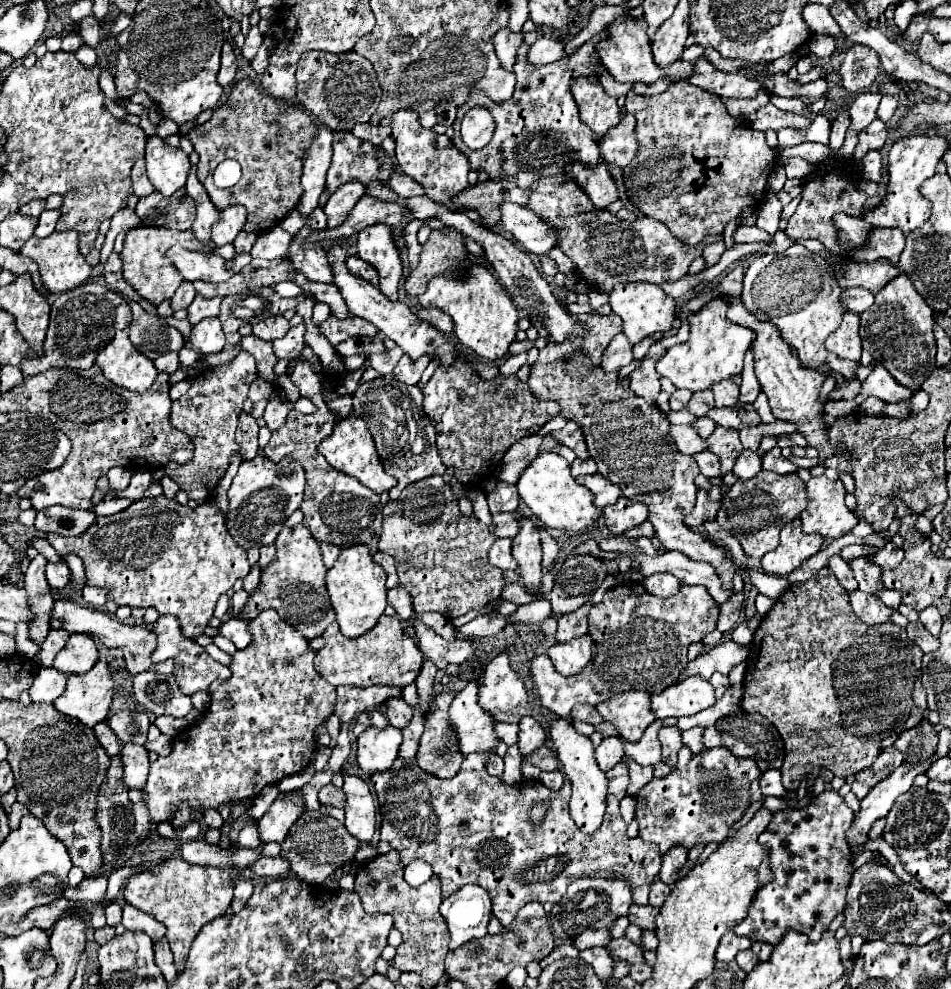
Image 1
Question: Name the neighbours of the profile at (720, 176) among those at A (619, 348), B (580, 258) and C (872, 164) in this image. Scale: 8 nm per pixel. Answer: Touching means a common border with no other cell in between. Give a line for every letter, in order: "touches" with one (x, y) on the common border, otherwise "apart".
A: apart
B: touches (672, 233)
C: apart

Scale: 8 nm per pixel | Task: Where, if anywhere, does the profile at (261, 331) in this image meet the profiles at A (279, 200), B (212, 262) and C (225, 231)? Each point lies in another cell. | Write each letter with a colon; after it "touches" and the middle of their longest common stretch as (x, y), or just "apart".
A: apart
B: apart
C: apart

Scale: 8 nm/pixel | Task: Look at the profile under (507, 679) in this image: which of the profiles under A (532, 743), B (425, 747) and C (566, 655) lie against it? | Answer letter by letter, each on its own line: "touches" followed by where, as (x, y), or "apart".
A: touches (524, 716)
B: apart
C: apart

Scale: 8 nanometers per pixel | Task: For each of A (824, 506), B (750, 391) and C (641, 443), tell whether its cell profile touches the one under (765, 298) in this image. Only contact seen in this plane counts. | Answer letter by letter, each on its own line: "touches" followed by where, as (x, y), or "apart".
A: apart
B: apart
C: apart

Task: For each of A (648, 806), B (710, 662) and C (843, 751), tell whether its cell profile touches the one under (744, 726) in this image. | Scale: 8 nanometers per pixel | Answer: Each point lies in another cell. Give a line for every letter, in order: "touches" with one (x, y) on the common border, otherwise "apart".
A: touches (744, 757)
B: apart
C: touches (774, 727)

